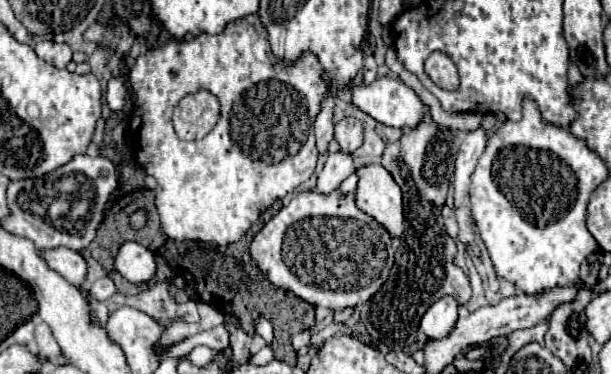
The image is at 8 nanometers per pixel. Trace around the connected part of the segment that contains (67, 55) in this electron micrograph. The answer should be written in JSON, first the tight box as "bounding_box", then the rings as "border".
{"bounding_box":[35,41,73,69],"border":[[[39,41],[35,45],[35,53],[43,61],[47,61],[59,69],[63,69],[71,61],[71,55],[73,55],[73,51],[67,43],[55,43],[55,41]]]}

